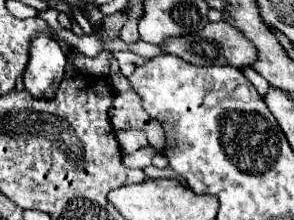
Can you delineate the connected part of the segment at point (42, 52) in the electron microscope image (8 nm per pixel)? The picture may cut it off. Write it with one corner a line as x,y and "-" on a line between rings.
36,33
30,47
30,63
24,71
24,89
36,99
52,99
64,77
66,57
60,43
44,33

